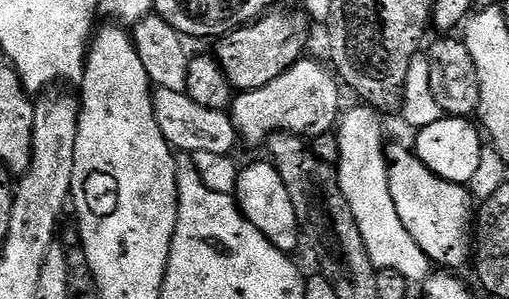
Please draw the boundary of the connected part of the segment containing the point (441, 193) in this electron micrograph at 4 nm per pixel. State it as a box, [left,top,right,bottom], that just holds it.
[385,144,472,270]

